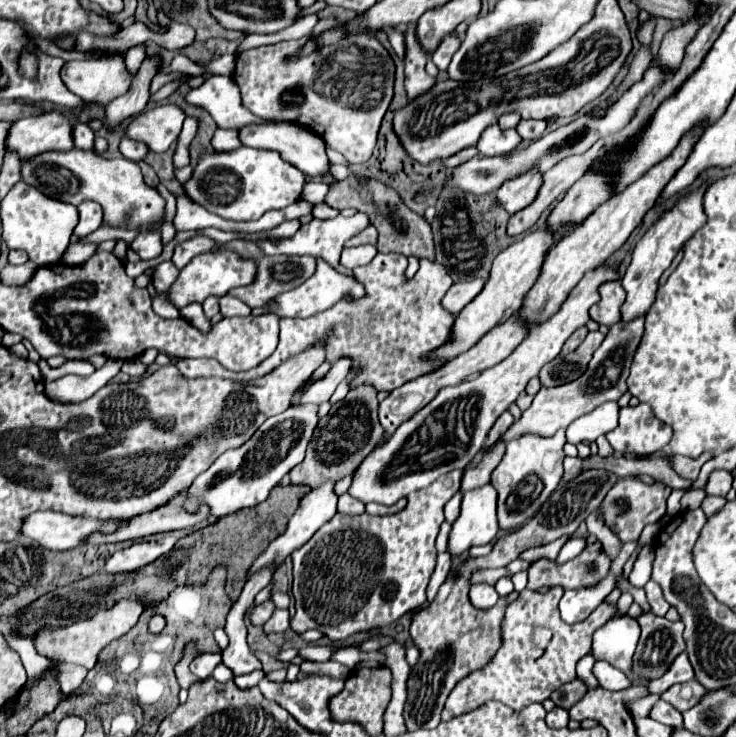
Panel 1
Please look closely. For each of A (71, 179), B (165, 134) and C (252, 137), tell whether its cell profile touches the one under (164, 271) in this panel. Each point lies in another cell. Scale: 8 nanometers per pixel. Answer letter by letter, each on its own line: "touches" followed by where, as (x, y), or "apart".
A: apart
B: apart
C: apart

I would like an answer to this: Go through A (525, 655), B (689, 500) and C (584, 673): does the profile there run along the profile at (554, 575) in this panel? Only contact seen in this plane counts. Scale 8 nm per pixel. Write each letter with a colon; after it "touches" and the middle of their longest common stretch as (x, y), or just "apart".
A: touches (557, 585)
B: apart
C: apart

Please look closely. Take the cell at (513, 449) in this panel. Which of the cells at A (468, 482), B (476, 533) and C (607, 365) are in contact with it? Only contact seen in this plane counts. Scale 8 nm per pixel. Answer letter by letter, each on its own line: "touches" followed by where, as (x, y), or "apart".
A: touches (499, 463)
B: touches (497, 505)
C: touches (535, 434)

